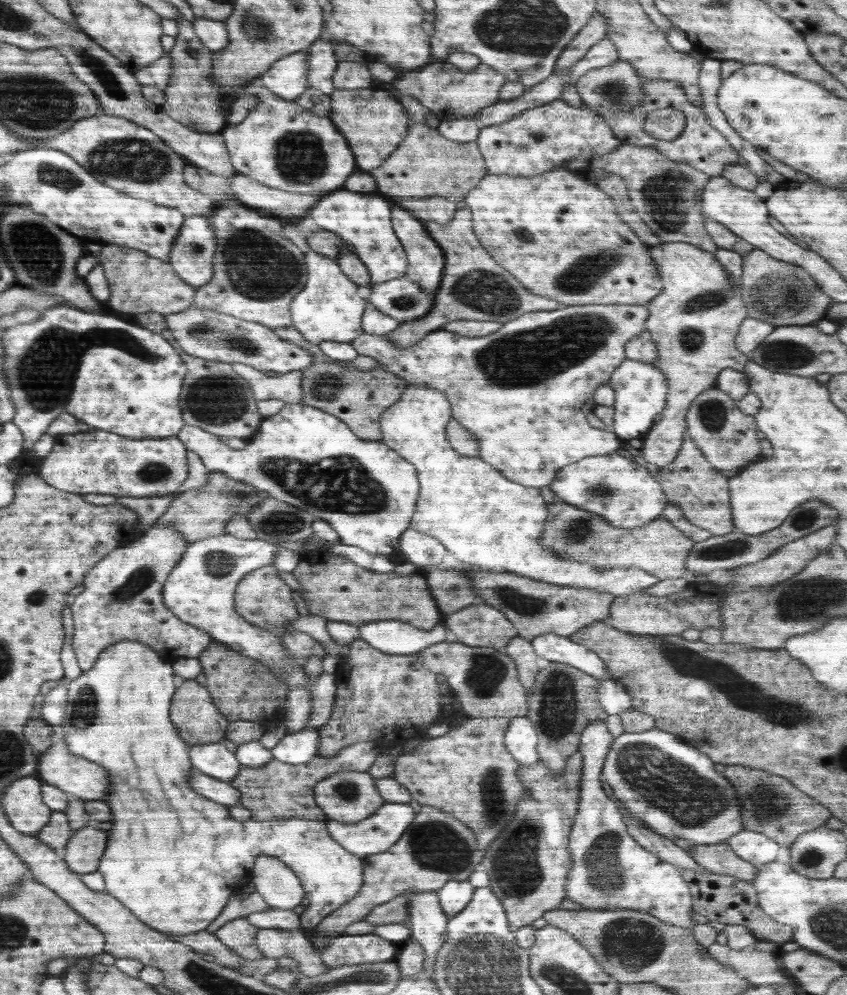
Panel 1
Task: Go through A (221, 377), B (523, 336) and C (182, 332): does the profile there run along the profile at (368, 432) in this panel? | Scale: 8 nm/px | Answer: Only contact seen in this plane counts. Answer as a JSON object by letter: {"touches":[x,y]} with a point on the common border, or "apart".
{"A":"apart","B":{"touches":[395,374]},"C":{"touches":[295,345]}}

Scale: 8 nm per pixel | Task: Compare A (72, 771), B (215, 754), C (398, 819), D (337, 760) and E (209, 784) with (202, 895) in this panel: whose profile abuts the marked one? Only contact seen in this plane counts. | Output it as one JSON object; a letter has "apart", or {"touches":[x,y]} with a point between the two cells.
{"A":{"touches":[90,761]},"B":{"touches":[189,758]},"C":{"touches":[340,843]},"D":{"touches":[288,818]},"E":{"touches":[200,793]}}

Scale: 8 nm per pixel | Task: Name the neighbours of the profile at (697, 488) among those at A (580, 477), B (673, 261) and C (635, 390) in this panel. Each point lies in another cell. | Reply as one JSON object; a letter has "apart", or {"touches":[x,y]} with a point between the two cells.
{"A":{"touches":[661,488]},"B":{"touches":[676,454]},"C":"apart"}

